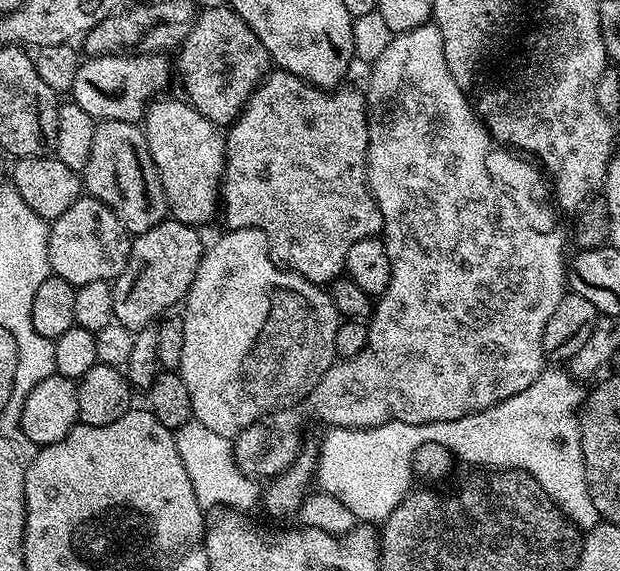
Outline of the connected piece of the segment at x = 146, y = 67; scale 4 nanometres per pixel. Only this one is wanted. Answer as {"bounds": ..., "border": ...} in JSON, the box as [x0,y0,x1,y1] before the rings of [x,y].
{"bounds":[69,52,172,124],"border":[[[115,52],[111,54],[101,54],[98,57],[87,57],[81,63],[76,72],[76,80],[72,84],[69,93],[72,101],[88,116],[96,120],[120,120],[121,122],[133,122],[135,124],[143,121],[146,108],[150,105],[155,96],[161,95],[162,90],[172,78],[172,62],[165,53],[139,53],[139,52]]]}

